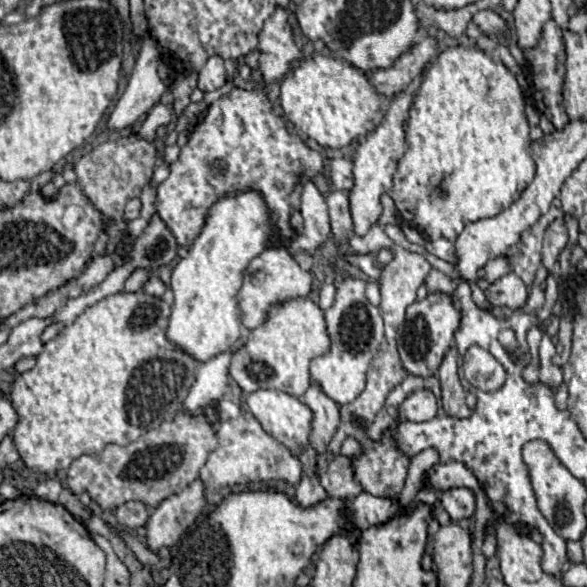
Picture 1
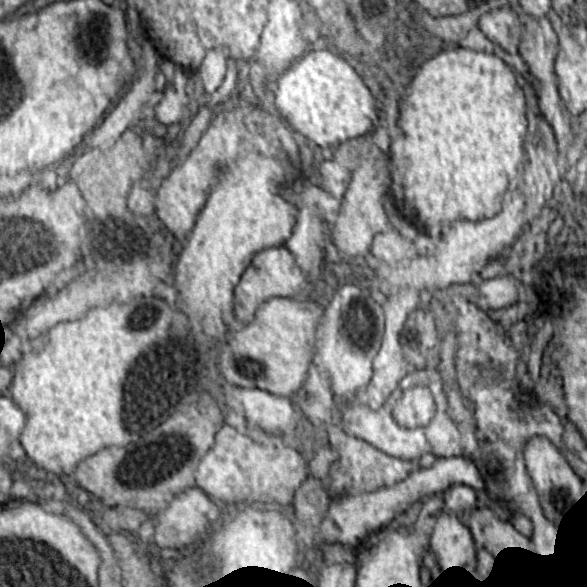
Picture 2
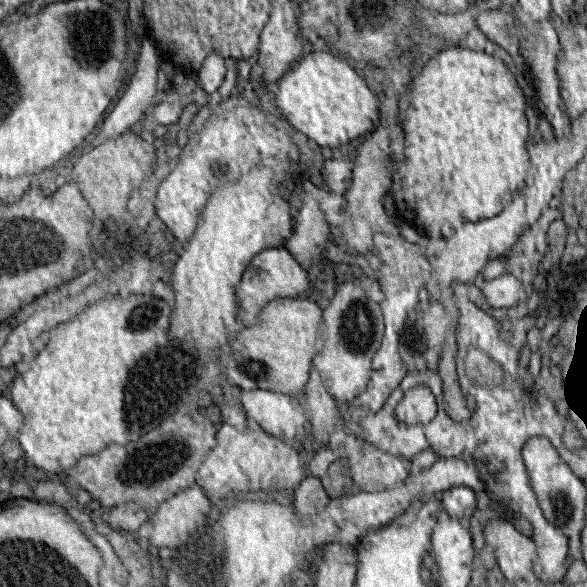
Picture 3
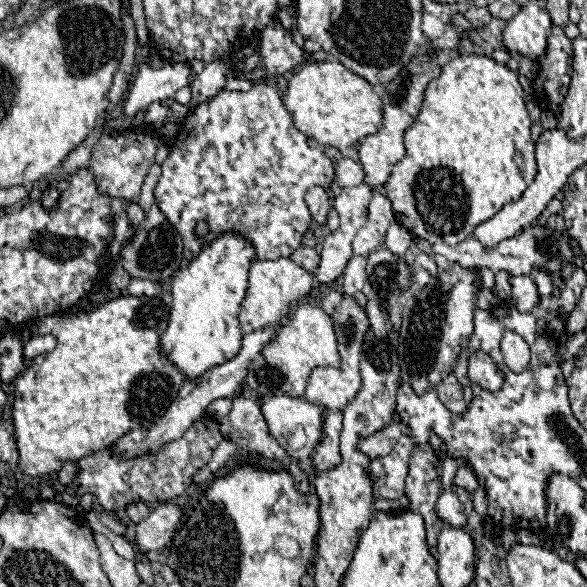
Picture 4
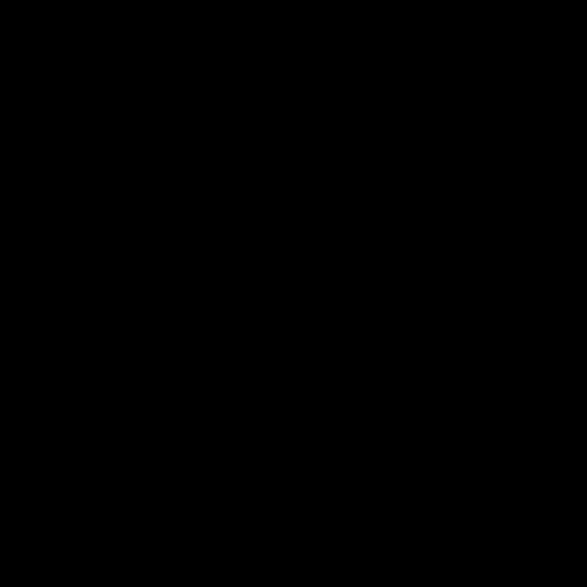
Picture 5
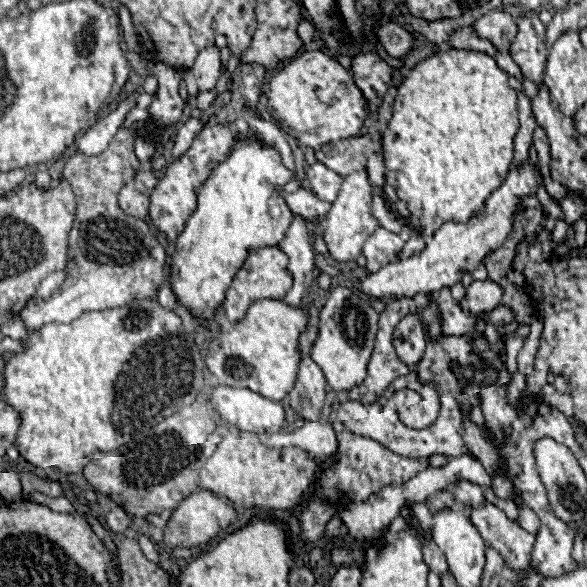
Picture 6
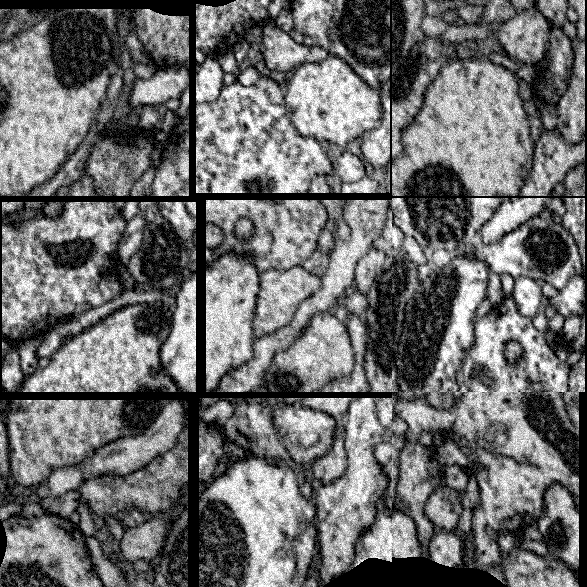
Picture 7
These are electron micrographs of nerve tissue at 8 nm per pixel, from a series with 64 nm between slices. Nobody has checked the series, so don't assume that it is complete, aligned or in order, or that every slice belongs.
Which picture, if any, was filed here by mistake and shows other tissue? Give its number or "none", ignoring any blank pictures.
none

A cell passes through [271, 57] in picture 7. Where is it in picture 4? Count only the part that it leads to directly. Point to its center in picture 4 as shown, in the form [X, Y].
[280, 56]

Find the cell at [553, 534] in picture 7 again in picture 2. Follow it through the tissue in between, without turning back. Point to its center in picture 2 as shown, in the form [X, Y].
[560, 489]

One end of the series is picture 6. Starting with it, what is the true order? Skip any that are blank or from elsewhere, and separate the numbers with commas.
6, 2, 3, 1, 4, 7

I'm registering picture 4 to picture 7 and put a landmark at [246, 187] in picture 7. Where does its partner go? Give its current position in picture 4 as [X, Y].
[248, 190]

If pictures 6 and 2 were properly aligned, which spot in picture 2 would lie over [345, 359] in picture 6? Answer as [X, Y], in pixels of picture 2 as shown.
[352, 357]

